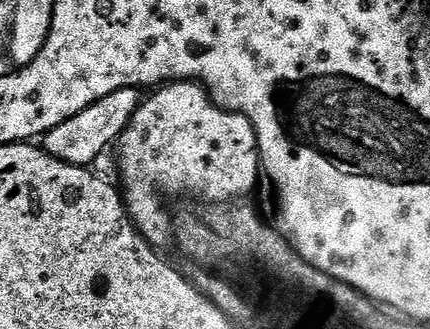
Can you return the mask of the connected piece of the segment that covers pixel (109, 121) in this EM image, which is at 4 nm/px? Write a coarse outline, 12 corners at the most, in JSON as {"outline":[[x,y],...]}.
{"outline":[[120,88],[42,138],[54,159],[91,166],[142,100]]}

